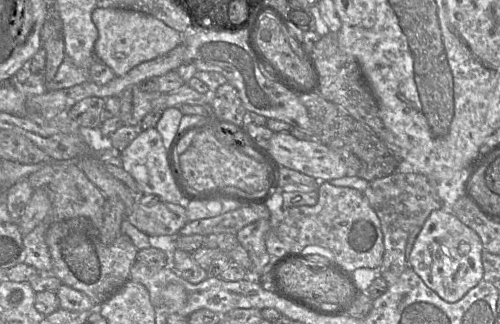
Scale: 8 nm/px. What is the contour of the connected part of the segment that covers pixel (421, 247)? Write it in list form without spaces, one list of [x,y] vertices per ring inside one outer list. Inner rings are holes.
[[[434,210],[423,224],[411,250],[409,267],[425,285],[448,303],[455,303],[483,279],[480,237],[449,210]]]

